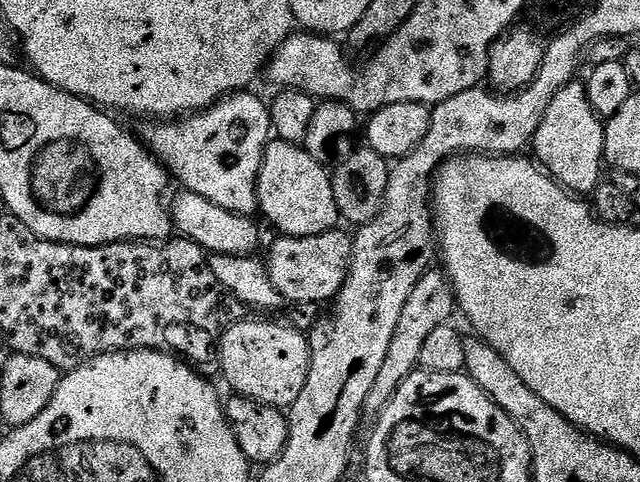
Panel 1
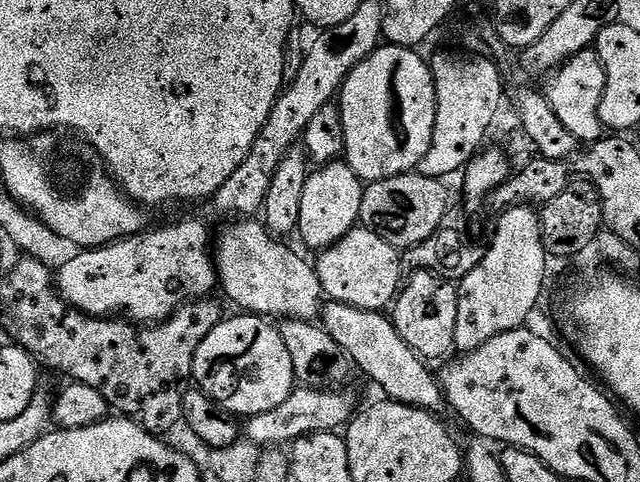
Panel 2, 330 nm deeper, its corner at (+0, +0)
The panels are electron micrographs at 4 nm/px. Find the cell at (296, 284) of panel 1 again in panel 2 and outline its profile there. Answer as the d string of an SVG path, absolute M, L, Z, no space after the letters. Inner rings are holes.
M363 226L347 232L338 242L323 249L314 267L325 297L337 304L349 304L362 310L384 312L395 301L401 287L401 253L386 238Z

